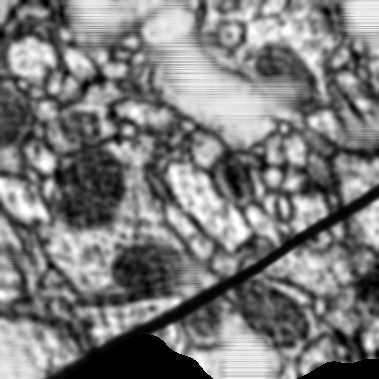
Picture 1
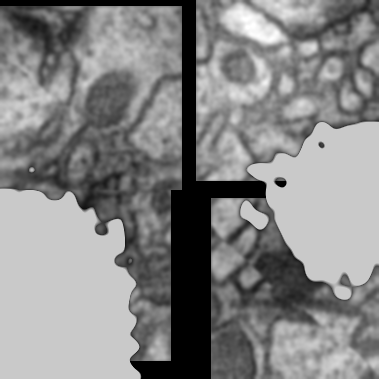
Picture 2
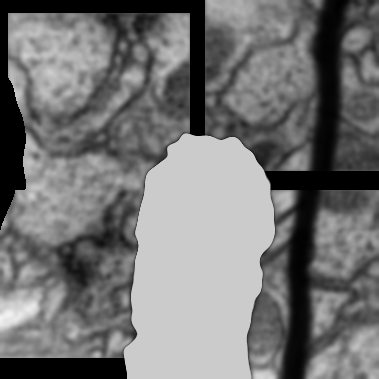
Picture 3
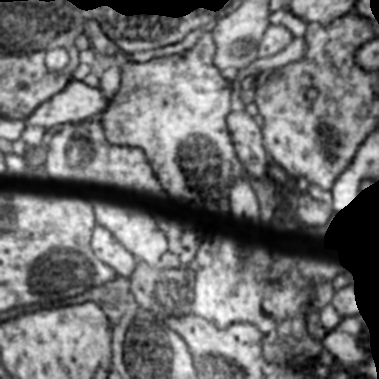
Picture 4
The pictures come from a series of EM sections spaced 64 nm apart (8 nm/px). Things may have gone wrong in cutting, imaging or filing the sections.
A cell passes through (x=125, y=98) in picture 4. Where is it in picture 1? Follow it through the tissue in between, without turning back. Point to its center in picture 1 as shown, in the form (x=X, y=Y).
(x=287, y=59)

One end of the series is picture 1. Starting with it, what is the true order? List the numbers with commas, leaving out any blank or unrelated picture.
1, 3, 2, 4

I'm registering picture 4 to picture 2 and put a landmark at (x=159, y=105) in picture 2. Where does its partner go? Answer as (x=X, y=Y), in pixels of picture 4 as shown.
(x=145, y=176)

